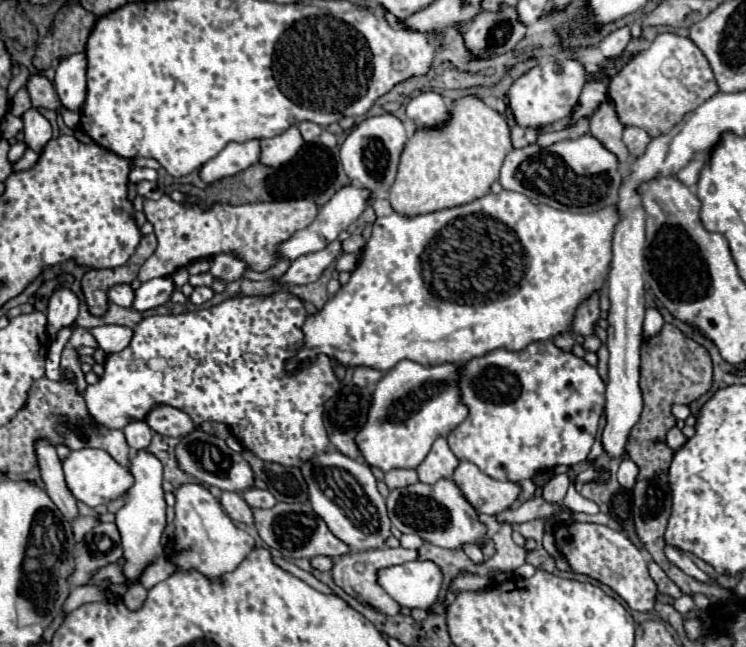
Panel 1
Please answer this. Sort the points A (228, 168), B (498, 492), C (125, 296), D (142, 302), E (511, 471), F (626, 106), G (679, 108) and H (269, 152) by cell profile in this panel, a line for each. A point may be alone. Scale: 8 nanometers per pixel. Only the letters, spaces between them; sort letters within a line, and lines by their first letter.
A
B
C
D
E
F G
H

